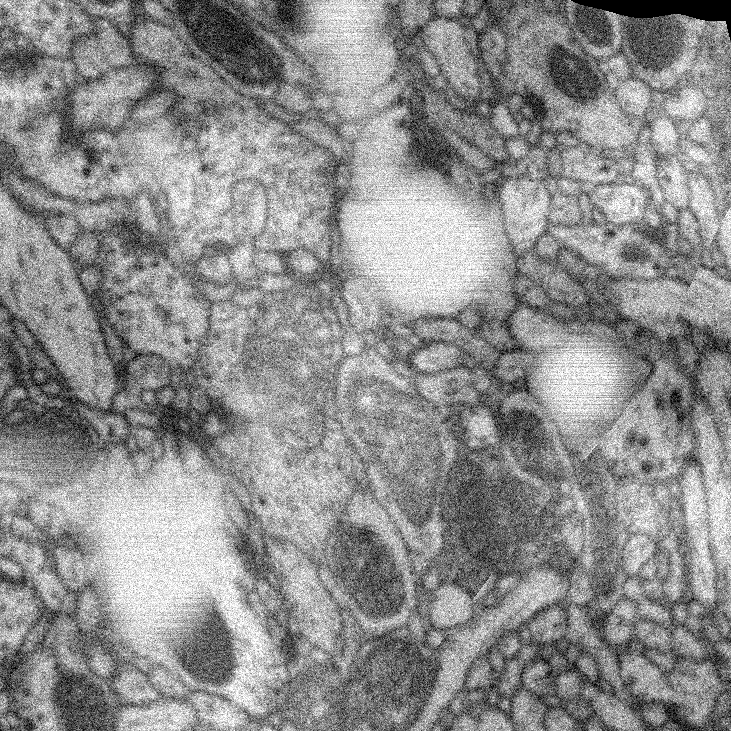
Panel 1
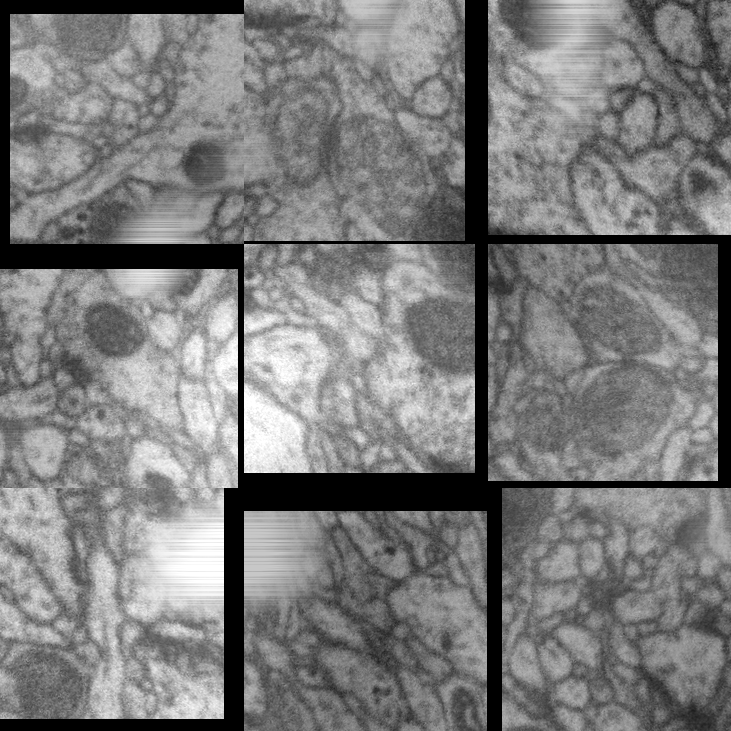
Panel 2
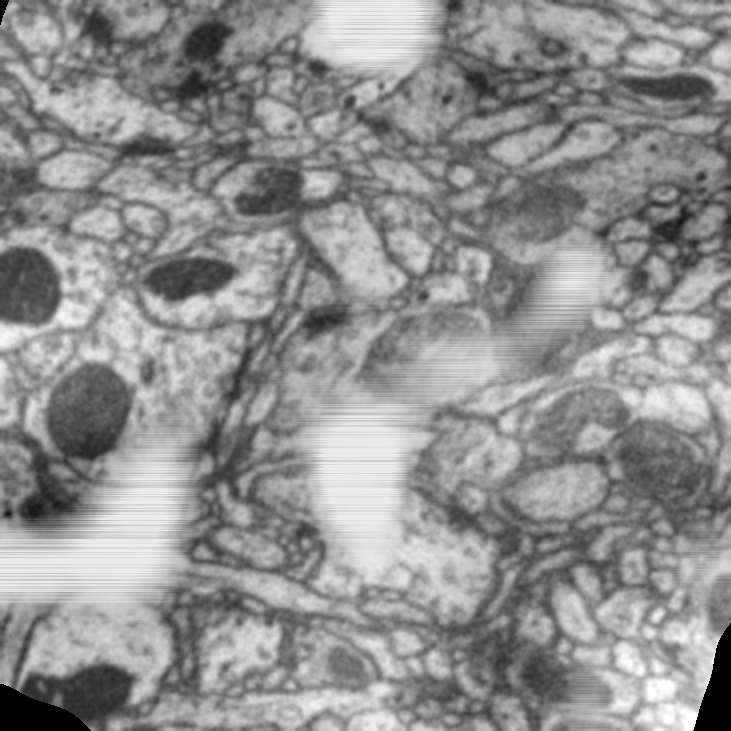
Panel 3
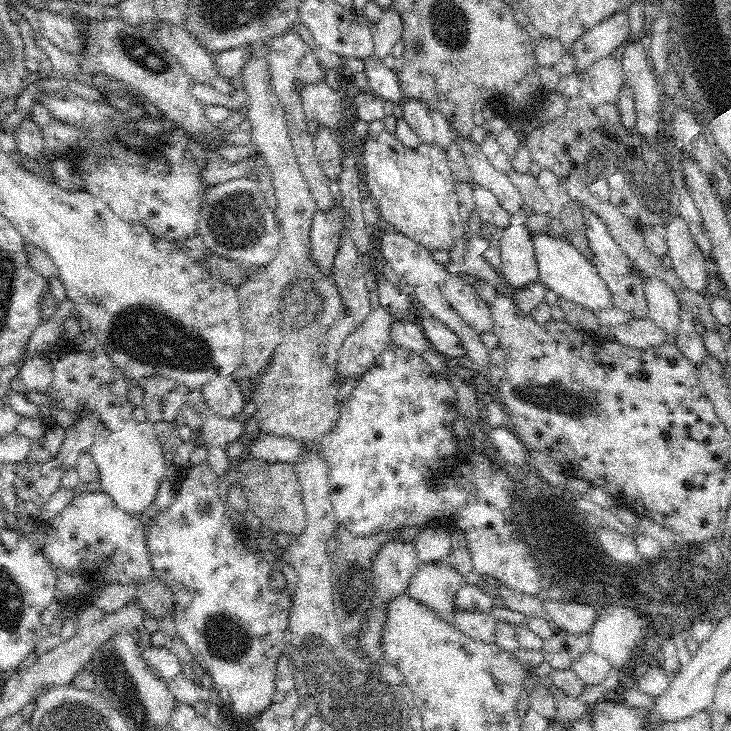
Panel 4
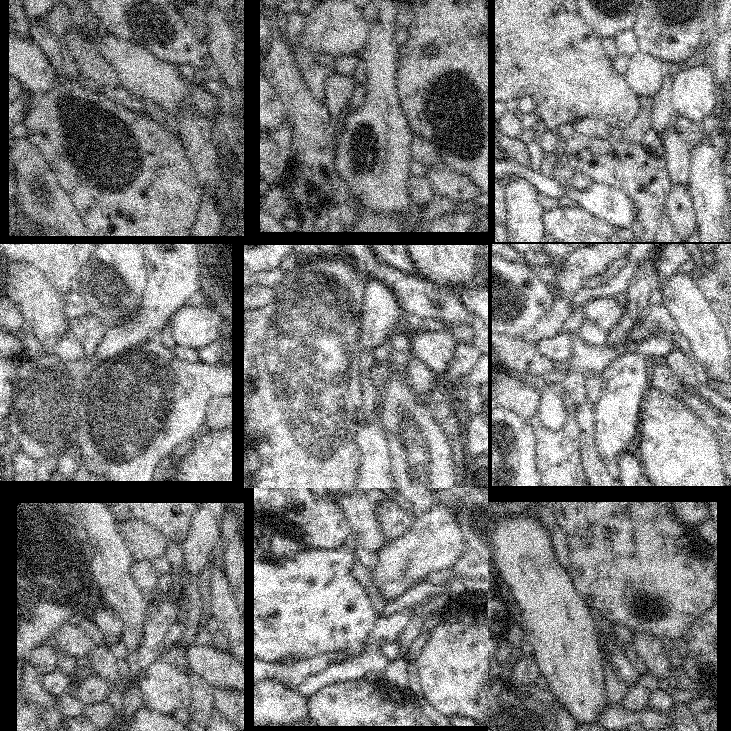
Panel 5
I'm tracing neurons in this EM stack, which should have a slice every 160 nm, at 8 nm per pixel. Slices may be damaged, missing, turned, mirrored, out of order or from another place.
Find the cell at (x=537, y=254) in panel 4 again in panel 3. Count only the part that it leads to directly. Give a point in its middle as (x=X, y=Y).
(x=500, y=27)

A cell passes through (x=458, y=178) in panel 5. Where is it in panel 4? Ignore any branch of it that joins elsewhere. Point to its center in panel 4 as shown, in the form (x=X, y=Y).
(x=166, y=665)

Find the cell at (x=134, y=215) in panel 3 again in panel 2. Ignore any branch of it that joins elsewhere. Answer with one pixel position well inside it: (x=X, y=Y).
(x=637, y=126)

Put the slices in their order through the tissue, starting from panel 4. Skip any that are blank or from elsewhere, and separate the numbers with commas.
4, 5, 1, 2, 3

